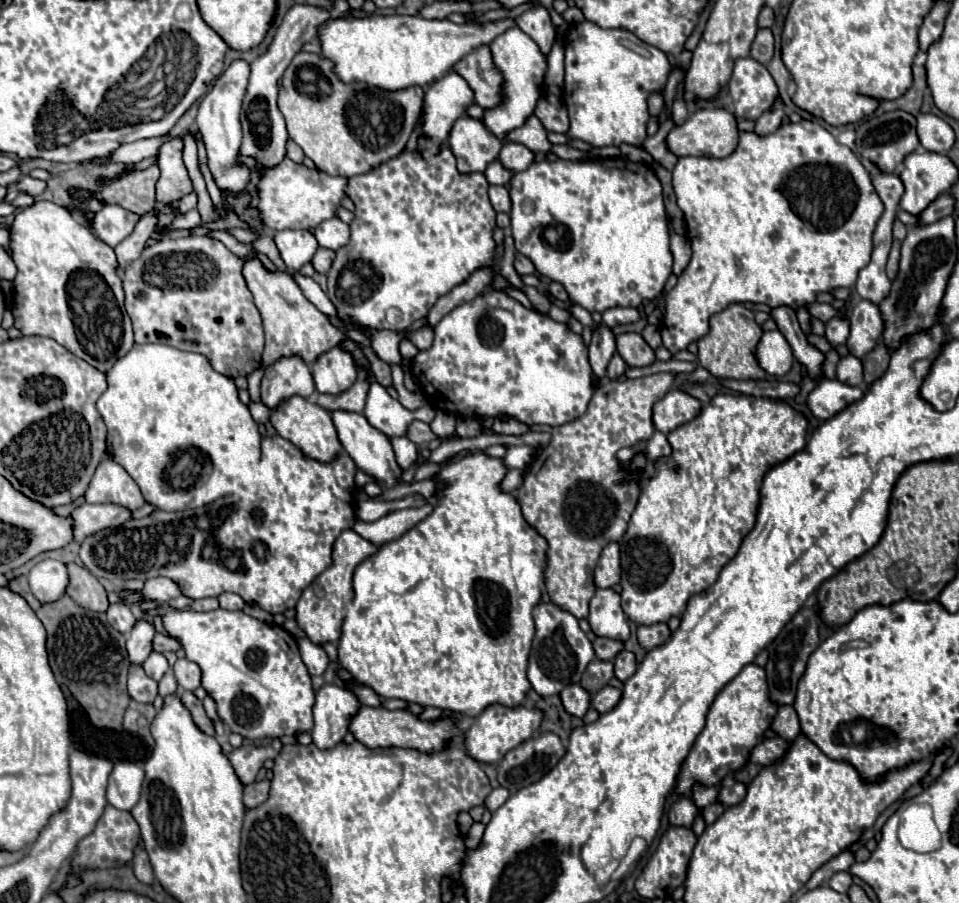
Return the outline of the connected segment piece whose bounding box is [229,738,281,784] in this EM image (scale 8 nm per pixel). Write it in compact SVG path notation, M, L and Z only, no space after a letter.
M275 738L271 744L267 746L255 746L255 744L243 744L239 748L235 748L229 754L229 760L239 776L239 780L243 784L251 784L257 776L257 772L263 768L265 760L275 758L281 750L281 740Z

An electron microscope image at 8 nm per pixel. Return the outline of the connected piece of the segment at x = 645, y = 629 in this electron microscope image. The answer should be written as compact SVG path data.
M659 622L659 624L649 624L649 626L639 626L637 628L637 640L643 648L651 650L659 644L663 644L667 638L669 638L671 630L667 628L667 624Z

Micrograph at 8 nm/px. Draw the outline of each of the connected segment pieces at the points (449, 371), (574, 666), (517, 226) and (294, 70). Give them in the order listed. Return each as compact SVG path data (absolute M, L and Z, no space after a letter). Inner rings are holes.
M489 290L483 296L457 306L433 328L433 332L433 346L411 360L413 374L433 408L469 418L509 416L523 424L547 426L567 424L587 410L593 396L593 384L587 346L581 334L575 334L567 324L555 322L547 314L525 310L505 292Z
M539 602L533 608L533 620L535 620L535 638L529 654L529 670L527 670L529 682L539 696L559 694L565 686L579 682L587 664L595 660L595 650L585 632L579 628L577 618L551 602Z
M593 158L593 160L581 160L581 162L573 162L573 160L541 160L541 162L533 162L527 170L517 172L511 178L511 230L513 230L513 238L515 238L515 248L517 252L525 254L537 268L537 272L553 282L561 282L569 294L569 300L583 306L589 312L605 312L609 308L615 306L633 306L637 308L639 304L643 304L645 300L655 300L667 278L671 276L671 266L673 266L673 254L669 250L669 218L665 212L665 204L663 204L663 190L661 190L661 182L655 176L655 172L643 164L643 162L631 162L627 158Z
M297 52L291 64L287 66L283 78L281 78L281 88L279 88L279 110L285 116L287 132L289 138L305 152L309 160L321 170L331 176L359 176L367 174L369 170L377 168L379 164L387 162L391 154L397 154L399 146L391 142L391 146L383 146L379 150L367 150L347 128L345 124L345 106L349 98L356 96L365 84L359 82L343 82L339 76L335 76L335 64L331 60L323 60L319 54L311 52ZM323 66L329 66L327 70Z

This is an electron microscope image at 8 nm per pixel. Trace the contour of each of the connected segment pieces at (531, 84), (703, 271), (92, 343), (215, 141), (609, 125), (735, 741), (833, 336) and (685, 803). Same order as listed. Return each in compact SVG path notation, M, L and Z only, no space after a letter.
M517 26L499 34L491 42L491 54L493 54L495 68L503 76L503 92L495 108L485 108L481 122L493 136L505 140L509 132L521 128L535 114L535 104L539 102L541 90L545 88L543 78L547 72L547 58L543 52L539 52L539 46Z
M801 120L797 124L783 124L773 134L767 136L759 136L755 132L741 132L737 148L725 158L709 158L709 156L679 158L679 162L673 168L673 190L677 196L677 204L683 210L687 222L687 236L693 248L689 266L679 276L677 286L665 296L665 318L661 324L661 338L663 346L673 354L685 350L691 342L703 338L709 332L709 316L721 312L729 304L755 302L755 304L767 304L771 308L775 308L775 304L787 304L791 310L797 312L799 308L807 308L809 304L813 304L819 292L833 292L835 288L851 288L857 280L859 270L867 266L867 260L871 256L871 236L883 212L883 202L877 196L873 184L869 182L869 172L863 166L863 162L847 146L841 146L821 124L811 120Z
M35 202L15 216L11 226L11 252L17 266L17 276L13 280L15 328L19 328L23 336L53 338L71 354L107 374L115 360L123 358L135 344L131 320L123 308L123 286L113 248L103 244L103 240L75 220L63 206L53 202Z
M233 60L231 66L213 82L211 90L201 98L195 120L207 148L209 170L215 178L215 184L227 192L243 192L245 184L249 182L249 168L237 166L239 144L241 144L239 112L241 112L241 100L247 90L247 78L249 78L249 64L245 60Z
M589 20L573 24L565 38L565 106L571 120L567 134L591 146L643 144L649 120L647 96L661 92L667 76L667 56L631 32L605 30Z
M747 664L729 684L713 700L707 724L703 732L697 736L677 782L677 792L683 796L691 796L691 786L695 782L701 784L719 784L729 772L739 770L755 744L763 740L763 732L771 726L773 716L777 714L777 706L771 704L767 696L767 678L765 670L757 664Z
M833 318L833 320L827 322L827 326L825 326L825 338L827 338L827 342L831 346L845 344L847 336L849 336L849 322L847 320Z
M681 798L681 802L675 802L675 804L671 806L668 814L669 823L672 826L687 826L687 828L691 828L693 818L695 818L697 812L699 812L699 810L697 810L697 806L693 804L693 800Z

